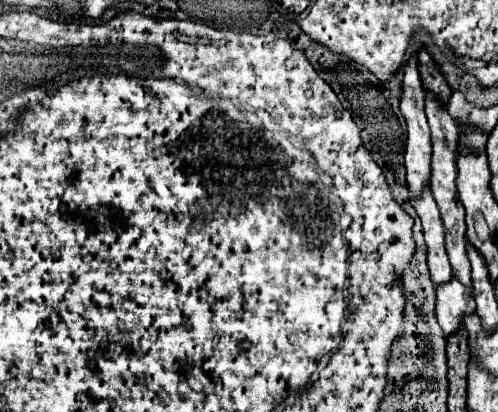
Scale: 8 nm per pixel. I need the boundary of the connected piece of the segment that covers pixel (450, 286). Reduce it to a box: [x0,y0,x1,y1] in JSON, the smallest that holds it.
[436,278,476,338]

